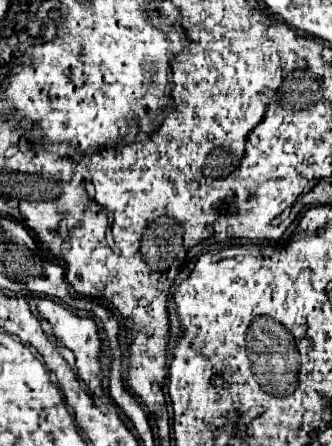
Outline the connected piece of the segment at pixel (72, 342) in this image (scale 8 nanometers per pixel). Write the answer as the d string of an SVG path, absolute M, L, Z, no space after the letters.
M38 299L36 309L54 325L54 335L58 343L74 351L76 357L92 357L96 355L96 351L92 349L96 349L98 345L102 347L98 325L92 317L78 317L52 299Z

